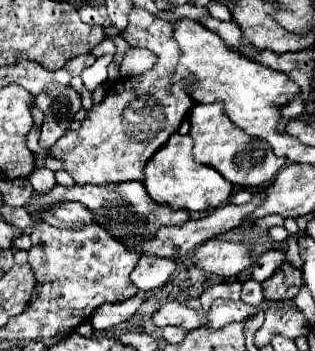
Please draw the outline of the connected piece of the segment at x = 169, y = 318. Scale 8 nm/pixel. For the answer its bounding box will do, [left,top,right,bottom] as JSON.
[152,301,208,331]

